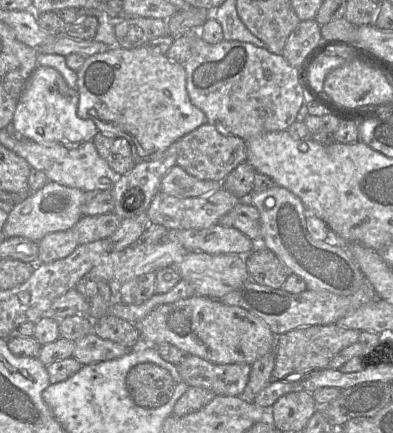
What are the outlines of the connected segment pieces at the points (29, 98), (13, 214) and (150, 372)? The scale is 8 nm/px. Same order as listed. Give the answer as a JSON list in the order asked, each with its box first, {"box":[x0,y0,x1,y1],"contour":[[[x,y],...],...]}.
[{"box":[10,65,99,146],"contour":[[[38,65],[24,87],[10,129],[42,146],[80,145],[90,142],[99,130],[93,121],[79,118],[78,102],[77,90],[69,87],[56,69]]]},{"box":[2,181,89,242],"contour":[[[49,181],[39,190],[25,193],[25,197],[18,202],[8,214],[7,221],[2,230],[6,238],[21,236],[39,242],[49,233],[71,230],[74,225],[83,217],[82,209],[89,200],[89,194],[77,188],[71,188]]]},{"box":[126,363,175,408],"contour":[[[139,363],[126,376],[126,388],[132,400],[143,408],[158,408],[166,404],[175,386],[169,371],[154,363]]]}]

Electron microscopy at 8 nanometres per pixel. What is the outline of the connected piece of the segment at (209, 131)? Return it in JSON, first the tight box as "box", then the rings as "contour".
{"box":[176,124,247,182],"contour":[[[203,124],[178,141],[176,165],[199,180],[222,182],[238,165],[247,161],[246,141],[220,133],[215,126]]]}

